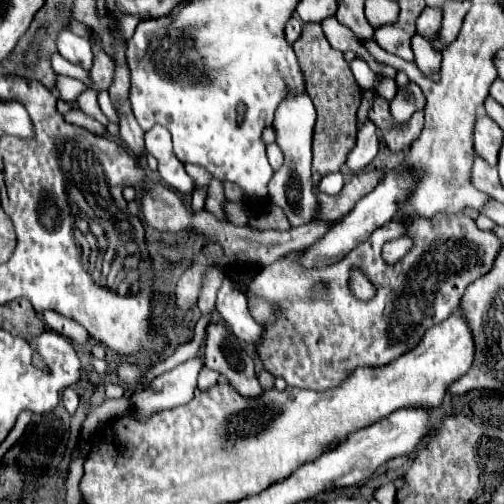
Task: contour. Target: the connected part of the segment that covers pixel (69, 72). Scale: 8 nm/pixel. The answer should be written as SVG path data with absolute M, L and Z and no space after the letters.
M58 52L56 54L52 54L52 68L54 68L54 72L56 74L64 74L64 76L72 76L72 78L80 78L86 86L90 86L90 80L88 80L88 72L86 70L82 70L80 66L76 66L76 64L70 64L68 60L64 60Z

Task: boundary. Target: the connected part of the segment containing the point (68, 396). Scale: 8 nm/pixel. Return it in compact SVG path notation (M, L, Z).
M66 388L66 390L64 390L64 394L62 394L62 402L64 402L66 410L68 410L70 414L74 414L74 412L76 412L76 408L78 408L80 396L78 396L72 388Z

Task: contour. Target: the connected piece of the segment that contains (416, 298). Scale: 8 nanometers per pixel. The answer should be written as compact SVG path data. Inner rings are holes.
M436 214L436 218L414 216L410 220L390 220L388 224L374 230L368 242L362 242L360 246L356 246L356 250L350 250L340 262L324 268L300 270L300 266L296 266L296 252L278 258L274 264L264 266L258 272L250 288L252 294L282 306L276 324L264 328L264 336L256 348L264 362L264 368L270 370L274 376L282 376L288 386L326 390L340 386L340 382L344 382L344 378L348 378L358 366L384 366L392 362L394 358L412 350L430 326L440 324L460 308L460 298L466 286L488 274L488 270L492 270L500 246L502 240L492 230L480 230L474 218L466 214ZM402 236L412 238L414 248L408 250L408 254L400 262L396 262L396 266L386 266L382 258L382 246L388 240ZM352 268L362 268L376 286L378 292L370 302L360 302L350 294L348 272ZM320 280L326 280L330 284L330 292L322 300L312 300L310 288L314 286L314 282Z

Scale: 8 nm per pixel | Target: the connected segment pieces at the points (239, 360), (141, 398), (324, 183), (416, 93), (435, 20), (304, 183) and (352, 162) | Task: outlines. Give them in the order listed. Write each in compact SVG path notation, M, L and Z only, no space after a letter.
M212 322L206 328L206 344L204 344L206 366L218 370L242 396L258 396L262 394L262 386L254 372L252 358L244 352L240 340L228 332L224 322Z
M194 356L176 368L154 378L150 390L136 390L130 404L142 414L154 414L158 410L182 406L194 398L196 378L204 368L204 358Z
M334 172L334 174L326 174L320 184L318 184L318 190L322 194L338 194L344 186L344 176L340 172Z
M410 81L406 86L399 87L398 94L389 104L396 122L406 122L415 111L424 109L426 99L421 88Z
M426 6L420 18L416 20L416 32L422 34L428 42L432 42L432 38L436 38L438 28L440 28L440 10Z
M290 94L276 110L274 118L274 128L276 128L276 144L284 152L284 166L274 172L270 184L268 184L268 194L270 202L280 206L292 226L302 226L308 224L310 220L316 218L318 214L318 198L314 194L314 182L312 182L312 172L310 172L310 162L312 162L312 130L316 122L316 110L312 106L312 100L308 94Z
M368 120L360 130L358 130L358 140L356 146L352 148L352 152L348 154L346 160L346 168L352 172L362 170L364 166L368 166L374 156L378 154L378 134L376 134L376 126Z

